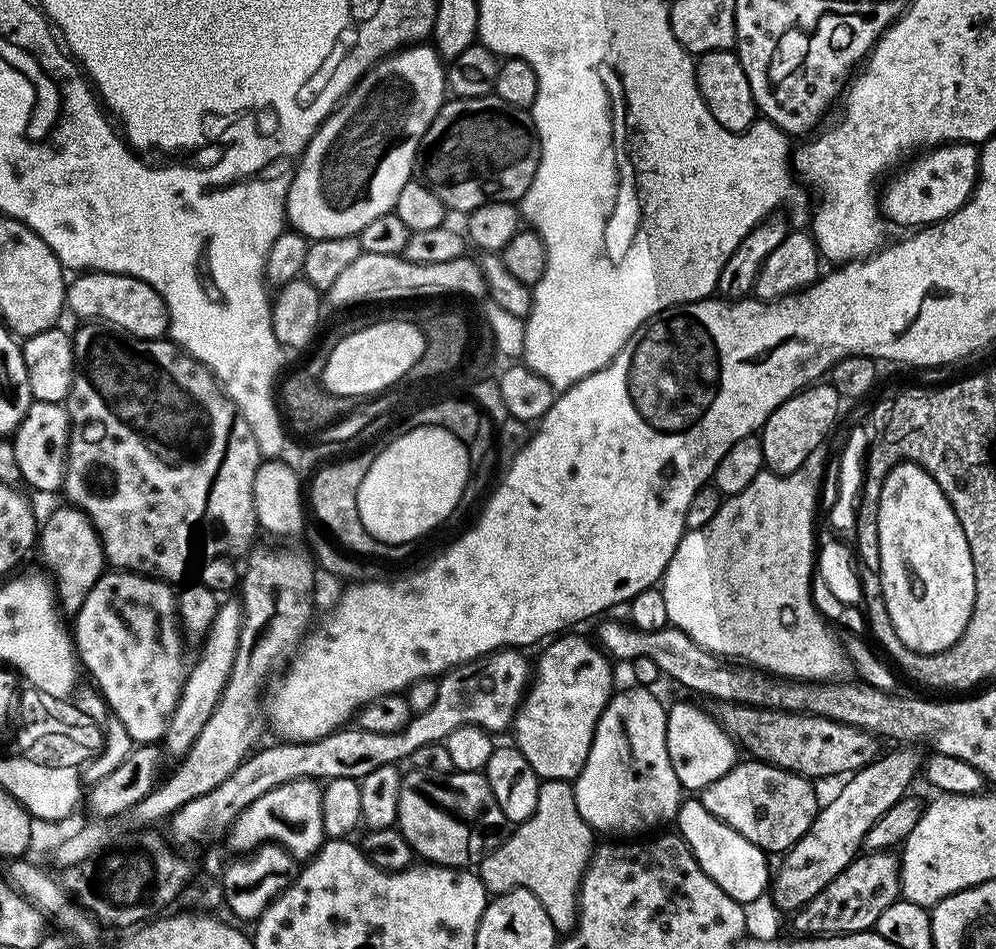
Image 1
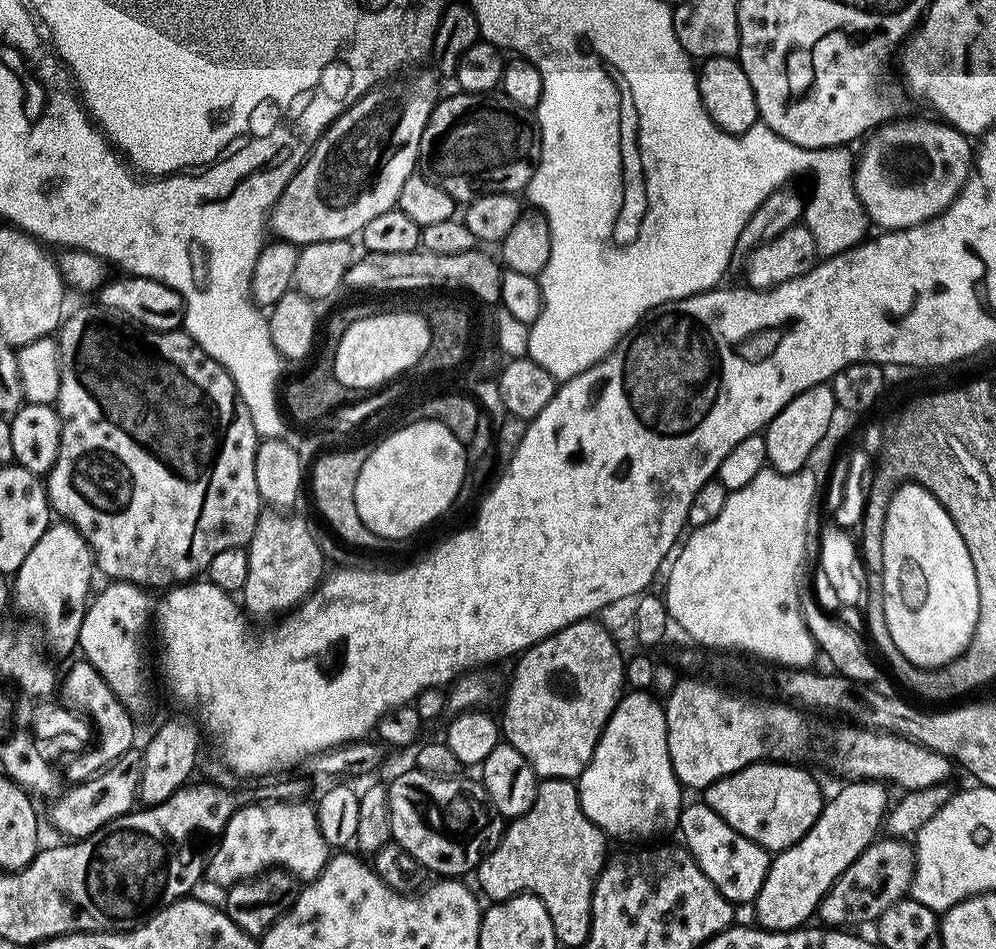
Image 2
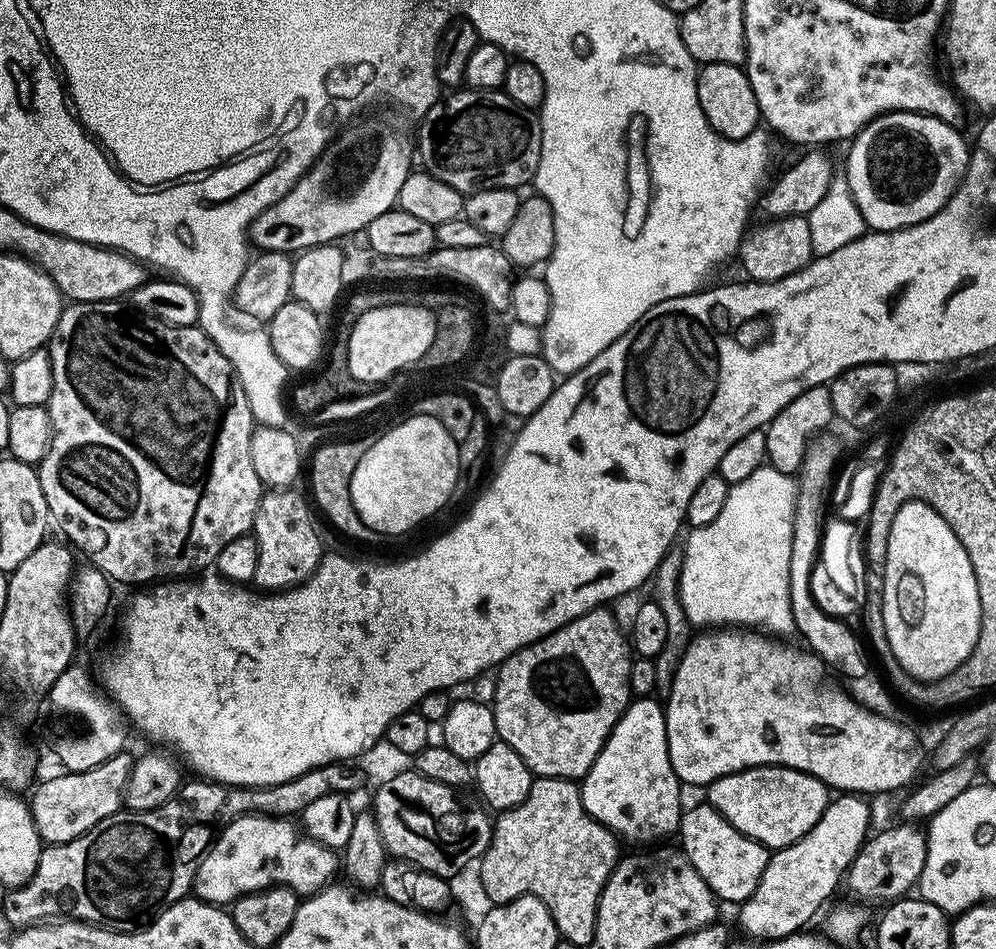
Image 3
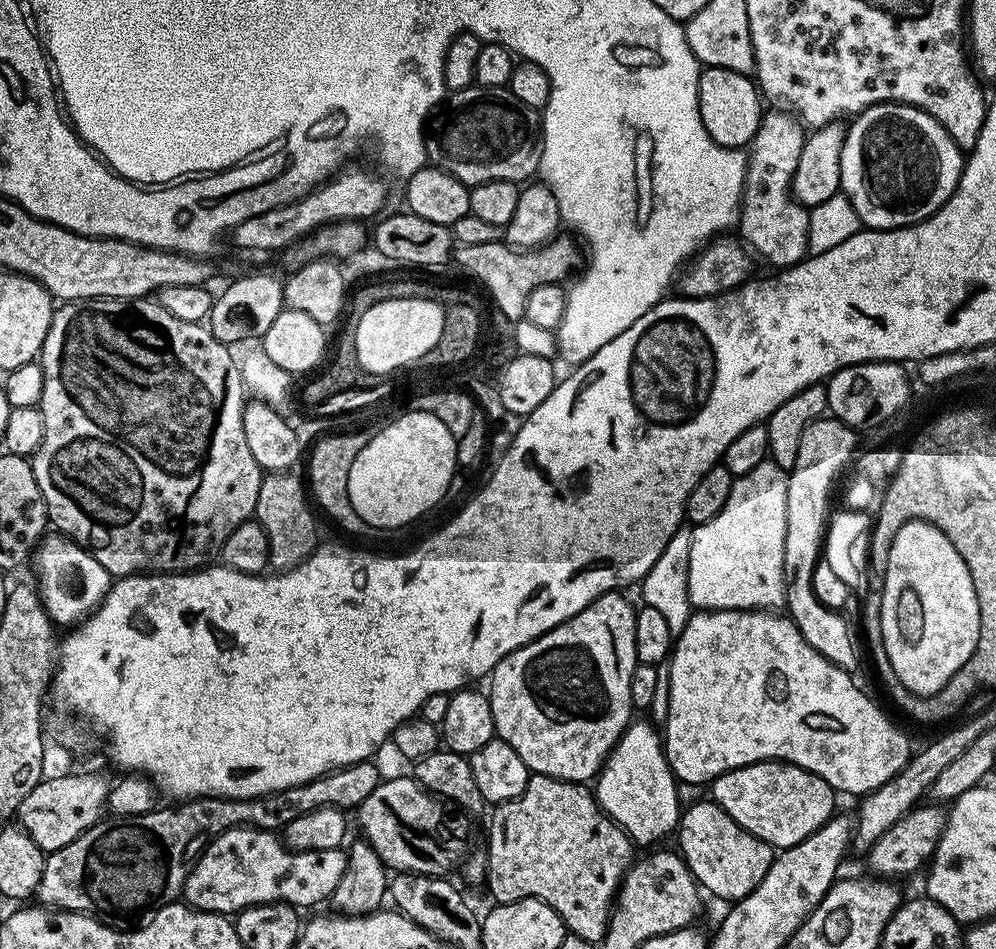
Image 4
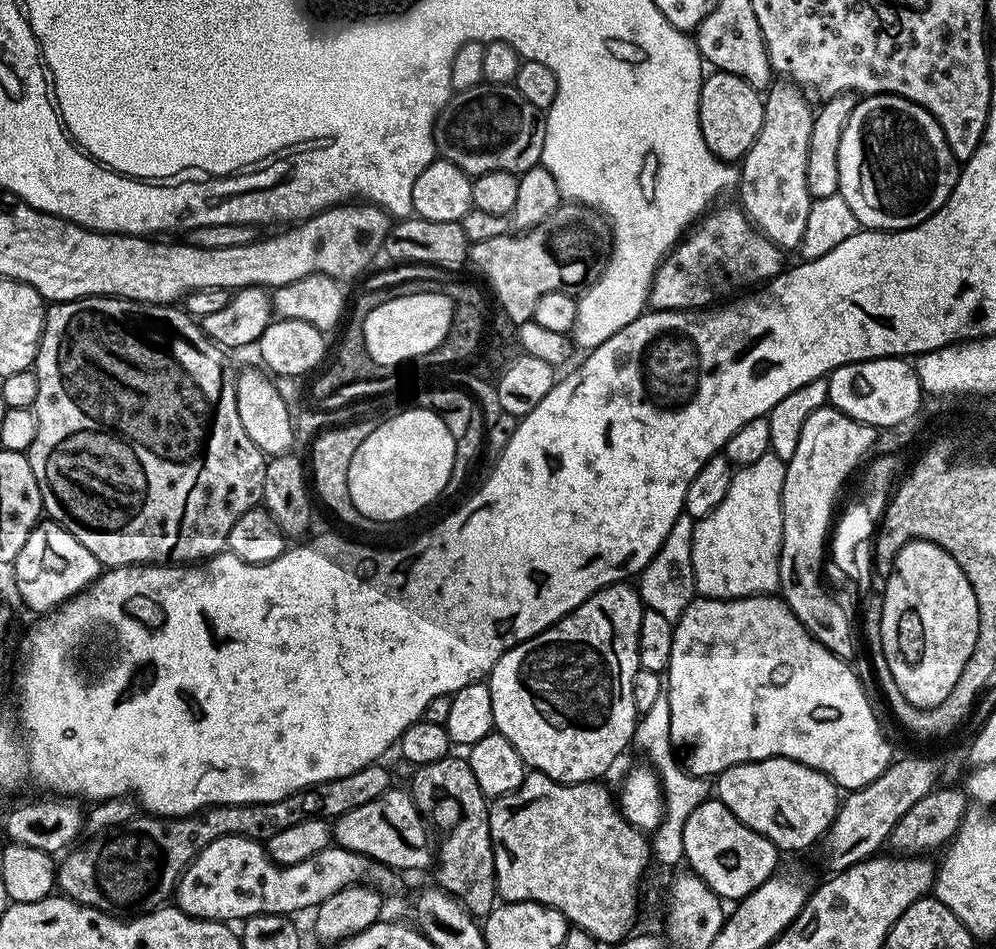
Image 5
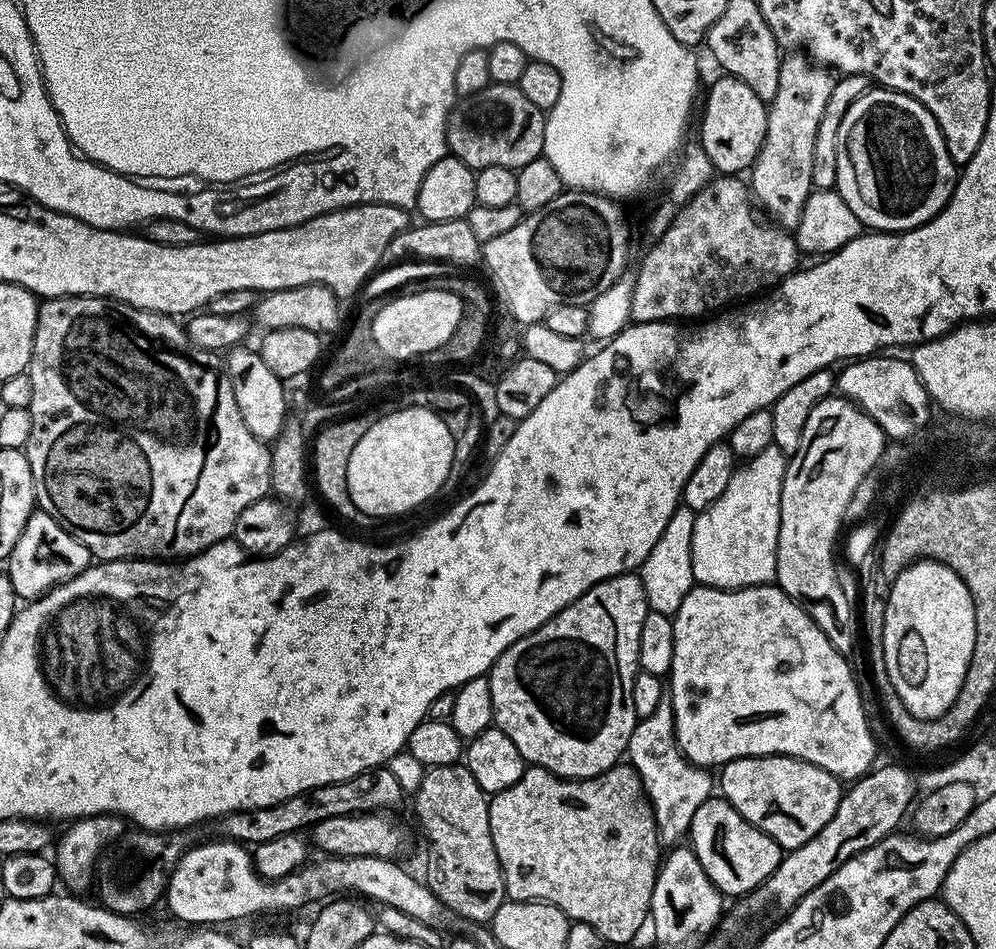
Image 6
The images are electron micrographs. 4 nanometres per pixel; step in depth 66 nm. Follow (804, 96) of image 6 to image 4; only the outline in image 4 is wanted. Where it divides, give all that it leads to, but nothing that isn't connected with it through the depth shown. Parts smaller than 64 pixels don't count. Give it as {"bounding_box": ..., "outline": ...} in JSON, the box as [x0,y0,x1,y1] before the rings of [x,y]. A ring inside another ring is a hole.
{"bounding_box":[738,110,809,270],"outline":[[[768,110],[761,115],[756,137],[746,152],[748,173],[744,179],[738,236],[757,257],[760,255],[776,270],[793,268],[809,255],[809,209],[792,194],[792,179],[794,170],[798,170],[798,158],[802,158],[805,135],[805,125],[793,113]]]}

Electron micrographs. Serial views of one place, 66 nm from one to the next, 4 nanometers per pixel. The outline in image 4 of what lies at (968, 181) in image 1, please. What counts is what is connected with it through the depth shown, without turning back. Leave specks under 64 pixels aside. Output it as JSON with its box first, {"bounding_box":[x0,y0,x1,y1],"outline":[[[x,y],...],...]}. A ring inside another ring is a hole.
{"bounding_box":[840,104,966,229],"outline":[[[875,104],[867,108],[865,112],[859,113],[853,120],[856,121],[852,125],[850,123],[847,125],[844,145],[842,146],[842,178],[840,179],[840,187],[843,195],[847,197],[847,200],[857,212],[857,217],[865,229],[905,228],[908,224],[916,224],[920,220],[926,220],[929,216],[933,216],[952,197],[960,181],[960,176],[964,173],[966,156],[961,148],[952,141],[950,134],[946,134],[944,127],[929,112],[924,111],[922,108],[915,108],[912,104]]]}

